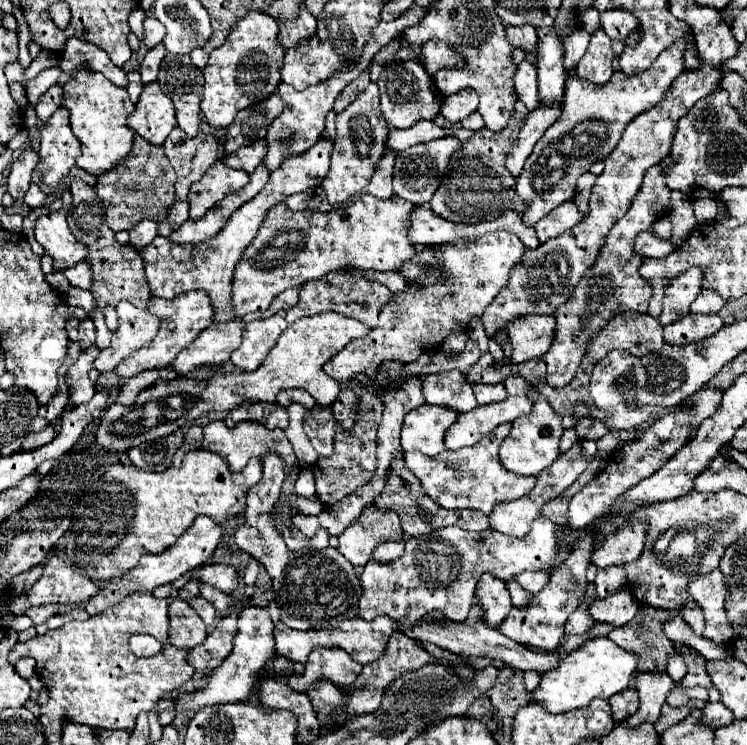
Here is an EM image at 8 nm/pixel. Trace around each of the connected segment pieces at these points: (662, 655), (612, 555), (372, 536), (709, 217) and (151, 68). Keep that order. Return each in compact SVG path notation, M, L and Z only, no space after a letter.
M642 607L630 623L616 627L610 639L618 647L640 655L638 671L664 671L668 655L678 655L672 647L674 643L662 633L662 625L668 617L672 617L672 613Z
M626 523L616 533L608 535L594 551L592 563L598 569L608 565L626 565L640 559L644 549L644 539L648 533L646 523Z
M370 505L362 511L360 521L346 527L338 537L338 551L354 567L364 567L378 543L400 541L402 537L404 531L400 527L400 517L390 509Z
M696 199L694 217L698 223L710 223L716 219L716 201L714 199Z
M162 43L148 51L148 55L142 61L142 69L140 69L140 75L142 75L144 83L154 83L156 81L156 75L158 75L158 69L160 69L160 63L162 63L164 57L166 57L166 49L162 47Z

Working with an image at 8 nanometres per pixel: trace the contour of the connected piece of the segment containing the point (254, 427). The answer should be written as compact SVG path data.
M224 421L208 423L208 425L204 427L202 449L212 451L212 453L218 453L218 455L228 463L228 469L230 469L230 471L238 471L238 473L246 467L246 463L248 463L250 457L262 459L268 451L276 451L276 453L282 457L286 475L290 475L290 473L294 471L294 467L298 465L296 455L294 455L294 451L292 451L292 445L290 445L290 441L286 439L286 433L284 433L282 429L270 431L270 429L266 429L262 423L238 423L238 427L234 427L234 429L228 429Z

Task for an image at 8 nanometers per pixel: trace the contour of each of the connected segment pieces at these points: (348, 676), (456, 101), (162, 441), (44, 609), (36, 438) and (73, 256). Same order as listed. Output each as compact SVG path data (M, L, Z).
M318 647L310 653L304 665L304 673L292 673L288 685L298 693L306 693L316 681L324 679L334 683L336 687L348 689L354 685L360 673L362 673L362 665L350 659L346 651L334 647L324 647L324 649Z
M464 89L460 93L446 97L440 113L444 119L458 123L458 121L466 119L470 113L474 113L476 107L478 107L478 93L474 89Z
M178 429L166 437L156 439L156 441L148 441L138 447L132 447L128 451L128 459L138 469L160 473L160 471L172 467L172 457L180 449L182 441L184 441L184 433Z
M42 605L42 607L30 607L28 613L26 613L34 625L40 625L40 623L46 623L48 617L52 615L58 615L58 605Z
M52 425L44 427L40 433L30 433L26 437L26 443L24 443L24 449L36 449L36 447L42 447L46 443L50 443L50 439L56 437L56 431Z
M64 211L42 215L36 221L36 241L44 247L46 255L52 257L54 273L74 267L88 255L88 247L72 235Z

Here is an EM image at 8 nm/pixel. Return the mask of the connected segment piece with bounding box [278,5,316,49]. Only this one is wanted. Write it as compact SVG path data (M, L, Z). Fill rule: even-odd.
M306 5L300 7L300 15L294 21L280 21L280 35L278 35L278 43L284 49L296 47L300 41L314 37L316 33L316 19L306 11Z

